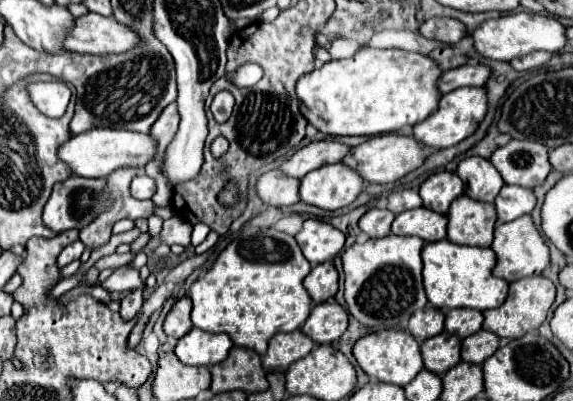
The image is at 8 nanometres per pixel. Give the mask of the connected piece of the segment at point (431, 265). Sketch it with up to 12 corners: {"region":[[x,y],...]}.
{"region":[[423,247],[423,285],[441,311],[503,305],[493,249]]}

